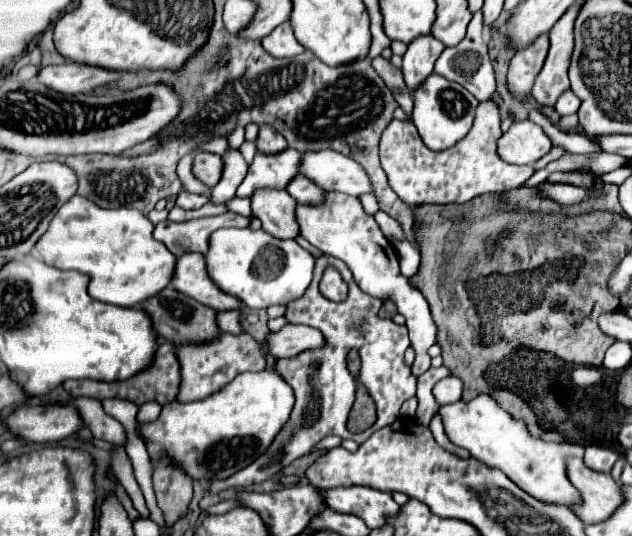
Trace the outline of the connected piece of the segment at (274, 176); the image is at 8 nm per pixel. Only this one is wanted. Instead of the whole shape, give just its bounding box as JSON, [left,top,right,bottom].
[237,149,301,197]

